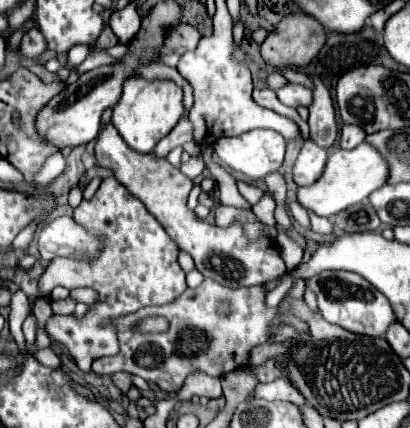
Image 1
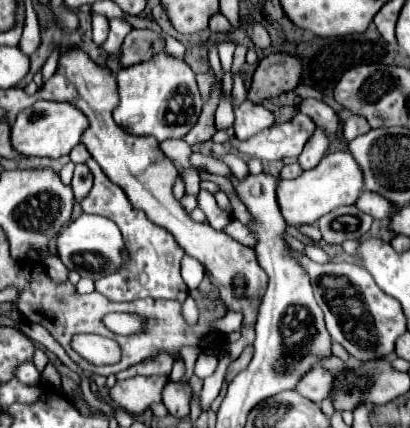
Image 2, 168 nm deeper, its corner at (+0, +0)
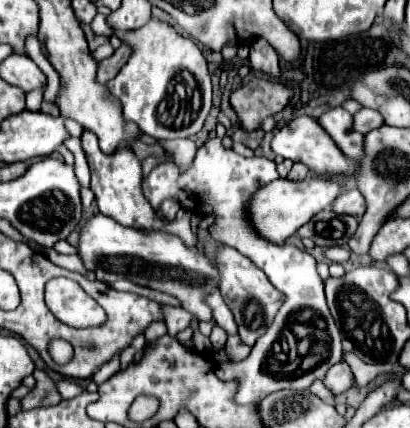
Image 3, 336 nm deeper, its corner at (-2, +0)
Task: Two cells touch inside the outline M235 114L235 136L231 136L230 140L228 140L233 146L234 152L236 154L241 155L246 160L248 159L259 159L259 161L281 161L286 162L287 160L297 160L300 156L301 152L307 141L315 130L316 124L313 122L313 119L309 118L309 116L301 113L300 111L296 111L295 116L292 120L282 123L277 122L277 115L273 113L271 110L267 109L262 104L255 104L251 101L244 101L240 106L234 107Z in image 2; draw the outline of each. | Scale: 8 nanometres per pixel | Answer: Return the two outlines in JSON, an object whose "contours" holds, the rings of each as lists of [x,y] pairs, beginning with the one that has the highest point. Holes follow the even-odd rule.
{"contours":[[[[244,101],[240,106],[234,107],[235,114],[235,136],[238,140],[248,140],[255,133],[264,128],[276,125],[277,115],[262,104]]],[[[296,111],[292,120],[264,128],[259,133],[248,138],[238,140],[231,136],[228,140],[234,152],[246,160],[259,161],[297,160],[307,141],[315,130],[316,124],[309,116]]]]}

